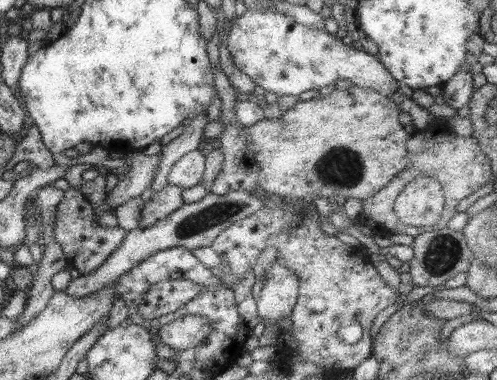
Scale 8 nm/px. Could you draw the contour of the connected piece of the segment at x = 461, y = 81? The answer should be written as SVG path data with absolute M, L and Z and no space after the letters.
M469 63L463 64L463 67L443 85L442 101L445 105L453 107L453 109L461 109L469 103L472 98L475 87L473 86L473 65Z

